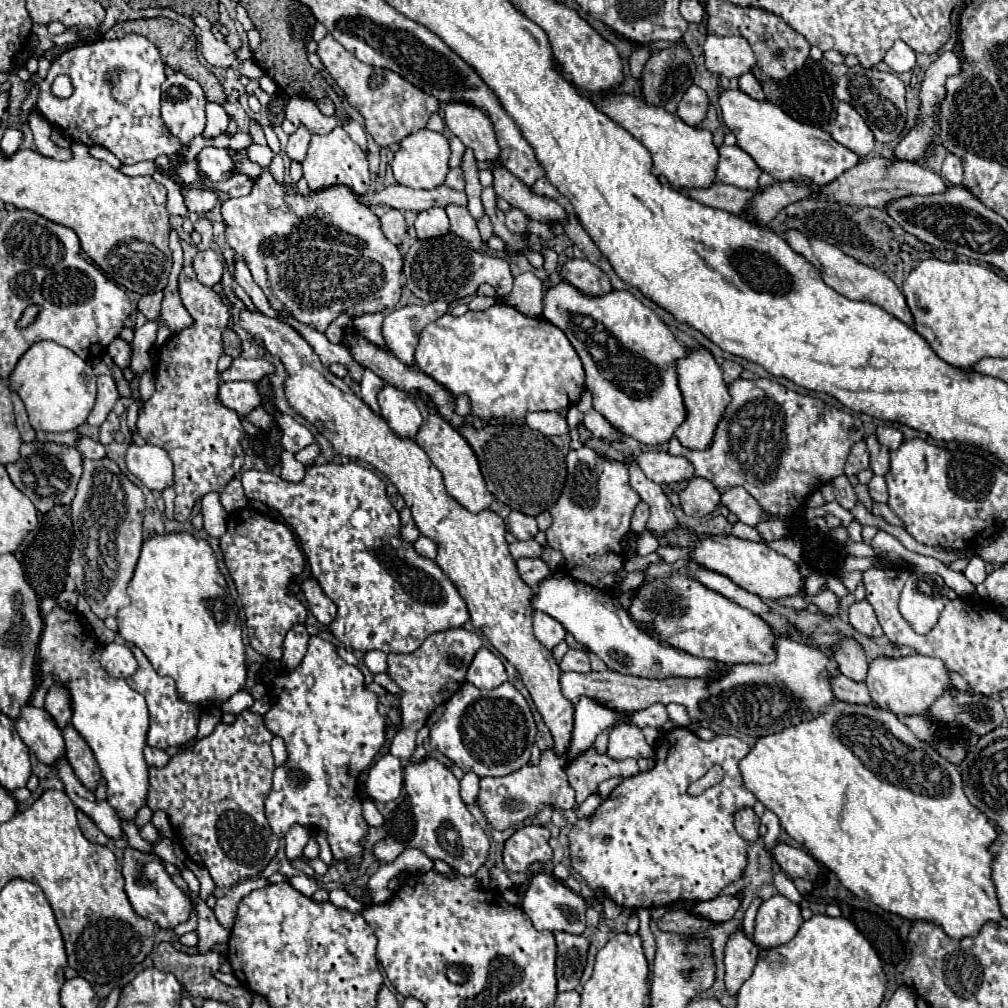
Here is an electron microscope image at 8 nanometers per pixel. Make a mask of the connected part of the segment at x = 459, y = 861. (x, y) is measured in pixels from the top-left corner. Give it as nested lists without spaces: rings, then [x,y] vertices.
[[[432,757],[424,763],[412,763],[404,769],[404,779],[408,779],[408,795],[412,801],[412,811],[416,815],[416,833],[408,843],[401,843],[393,837],[378,841],[372,851],[380,863],[392,863],[394,851],[400,855],[408,847],[416,847],[426,853],[432,861],[442,859],[460,875],[476,875],[476,871],[486,863],[490,841],[476,819],[470,815],[466,803],[460,799],[460,783],[452,771]]]

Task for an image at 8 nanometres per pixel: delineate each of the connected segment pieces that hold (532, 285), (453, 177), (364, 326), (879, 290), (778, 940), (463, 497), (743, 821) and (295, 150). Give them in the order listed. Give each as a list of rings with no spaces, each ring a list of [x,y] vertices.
[[[520,273],[514,277],[514,287],[508,295],[504,295],[504,301],[528,317],[542,315],[544,285],[536,275],[532,273]]]
[[[460,167],[450,169],[450,173],[446,175],[444,185],[450,187],[450,189],[454,189],[454,191],[464,191],[464,175],[462,175],[462,169]]]
[[[372,313],[372,315],[362,315],[358,319],[354,319],[354,327],[356,331],[368,341],[378,347],[378,349],[388,349],[386,347],[386,341],[380,339],[382,337],[382,321],[384,321],[384,315],[382,313]]]
[[[786,233],[784,239],[790,243],[790,247],[804,255],[824,277],[824,281],[838,293],[842,293],[844,297],[848,299],[858,299],[858,301],[870,301],[878,307],[882,307],[884,311],[888,311],[890,315],[894,315],[896,319],[900,319],[902,323],[914,327],[914,317],[904,301],[904,295],[900,293],[900,289],[880,271],[864,265],[864,263],[858,263],[858,261],[852,261],[852,257],[844,257],[844,253],[840,253],[840,249],[820,241],[820,239],[814,239],[814,237],[800,237],[800,233]]]
[[[774,895],[762,903],[756,915],[754,941],[760,949],[772,949],[788,943],[802,925],[800,907],[784,895]]]
[[[430,413],[428,421],[420,427],[420,431],[416,435],[416,443],[426,451],[426,455],[430,457],[430,461],[440,469],[448,493],[462,507],[466,507],[472,513],[478,513],[478,511],[490,507],[490,503],[494,501],[494,497],[486,489],[486,483],[484,483],[482,471],[480,471],[480,463],[476,459],[476,453],[468,445],[468,441],[448,421],[444,421],[438,413]]]
[[[742,809],[736,813],[736,831],[740,833],[740,837],[748,843],[752,841],[758,841],[760,839],[760,833],[758,833],[758,827],[760,827],[760,819],[758,815],[752,811],[752,809]]]
[[[300,125],[296,129],[296,133],[290,135],[290,141],[286,145],[288,157],[294,159],[294,161],[298,161],[298,163],[302,163],[304,161],[304,153],[306,153],[306,149],[310,145],[310,137],[312,137],[312,133],[308,131],[308,127],[306,125]]]

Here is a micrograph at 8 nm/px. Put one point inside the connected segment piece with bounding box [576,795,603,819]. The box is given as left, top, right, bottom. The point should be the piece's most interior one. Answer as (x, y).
(587, 808)

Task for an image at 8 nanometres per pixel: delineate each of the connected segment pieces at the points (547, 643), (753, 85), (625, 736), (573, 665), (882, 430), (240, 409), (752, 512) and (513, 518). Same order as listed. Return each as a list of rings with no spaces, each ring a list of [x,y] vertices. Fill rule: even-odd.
[[[542,611],[534,613],[534,637],[544,647],[554,649],[560,641],[564,641],[564,635],[566,635],[566,629],[556,619],[552,619],[550,615]]]
[[[750,71],[738,77],[738,85],[740,85],[740,89],[742,89],[746,95],[750,95],[750,97],[754,97],[754,99],[758,99],[758,101],[764,101],[764,99],[766,99],[760,83],[756,81],[756,77],[754,77]]]
[[[616,725],[610,731],[610,741],[608,741],[608,757],[614,761],[624,761],[624,759],[652,759],[652,747],[646,743],[642,731],[636,725]]]
[[[568,649],[564,659],[560,661],[562,671],[578,671],[578,673],[588,673],[590,669],[590,659],[582,649]]]
[[[880,425],[880,427],[876,429],[876,437],[878,437],[878,441],[880,441],[882,445],[886,445],[890,451],[898,449],[900,443],[904,441],[902,431],[896,429],[896,427],[890,427],[890,425]]]
[[[232,381],[222,383],[218,389],[218,401],[236,411],[240,417],[246,417],[252,409],[260,405],[260,395],[256,391],[256,385],[250,381]]]
[[[744,487],[726,489],[720,495],[720,499],[722,499],[722,505],[726,505],[746,525],[758,525],[770,519],[770,515],[758,505],[758,501]]]
[[[512,511],[510,517],[508,517],[508,527],[510,527],[510,533],[516,537],[516,539],[528,539],[528,537],[534,537],[538,533],[538,525],[536,525],[536,519],[530,517],[530,515],[524,515],[520,511]]]

